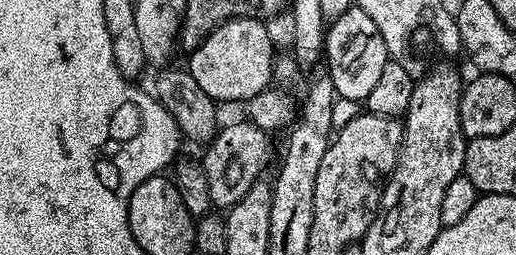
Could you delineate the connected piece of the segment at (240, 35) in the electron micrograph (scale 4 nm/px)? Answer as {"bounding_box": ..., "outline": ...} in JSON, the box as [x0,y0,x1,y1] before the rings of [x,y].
{"bounding_box":[189,18,277,104],"outline":[[[228,18],[217,29],[212,30],[211,35],[197,49],[190,51],[189,69],[193,80],[197,80],[197,85],[209,97],[215,99],[216,103],[240,102],[241,104],[272,85],[271,73],[275,70],[275,57],[277,51],[270,43],[266,32],[266,21],[258,18]]]}

